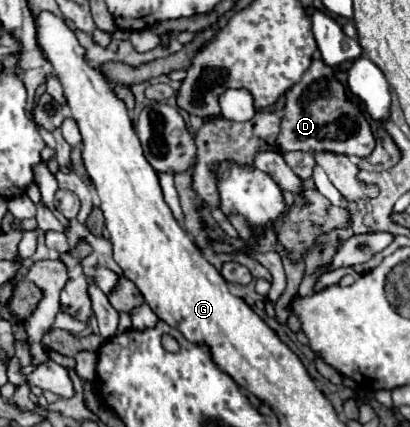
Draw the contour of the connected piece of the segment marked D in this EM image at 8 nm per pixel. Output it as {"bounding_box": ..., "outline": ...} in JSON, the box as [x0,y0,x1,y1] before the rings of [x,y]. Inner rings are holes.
{"bounding_box":[276,61,374,157],"outline":[[[312,61],[304,77],[286,93],[284,117],[276,139],[278,151],[306,151],[316,153],[344,153],[348,157],[366,157],[374,149],[374,135],[360,101],[350,99],[348,89],[334,77],[332,67],[324,61]]]}

